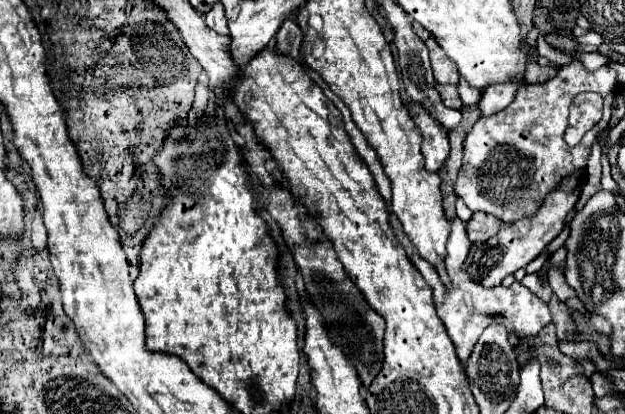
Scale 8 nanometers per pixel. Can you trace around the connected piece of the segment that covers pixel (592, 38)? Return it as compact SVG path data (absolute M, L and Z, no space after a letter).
M589 30L585 35L576 37L578 43L583 45L594 45L599 46L605 42L601 34Z

